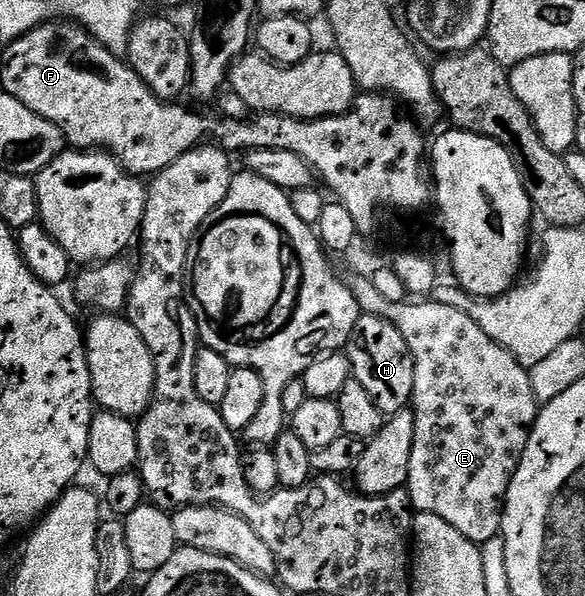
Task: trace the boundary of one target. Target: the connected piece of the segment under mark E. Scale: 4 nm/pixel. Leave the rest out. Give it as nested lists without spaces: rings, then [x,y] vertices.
[[[362,274],[356,275],[354,279],[349,279],[348,285],[350,291],[356,296],[359,311],[372,316],[380,316],[384,320],[396,324],[396,328],[400,328],[400,336],[404,336],[404,340],[412,352],[412,360],[416,368],[412,399],[412,409],[416,420],[416,440],[412,440],[412,460],[408,463],[408,480],[404,488],[410,494],[415,511],[419,514],[440,516],[440,520],[448,520],[448,524],[452,524],[452,528],[456,528],[456,532],[460,532],[460,536],[468,536],[468,540],[479,544],[499,537],[502,533],[502,517],[506,507],[508,488],[512,484],[512,476],[516,476],[516,468],[524,456],[524,448],[528,444],[534,421],[538,419],[540,409],[539,400],[533,392],[530,370],[518,363],[512,356],[512,352],[500,348],[500,344],[496,344],[496,340],[492,340],[492,336],[488,336],[488,332],[484,332],[484,328],[480,328],[480,324],[476,324],[476,320],[472,320],[472,316],[460,312],[460,308],[452,308],[448,304],[440,304],[433,300],[390,302],[385,296],[380,296],[373,277],[367,275],[366,278]]]

